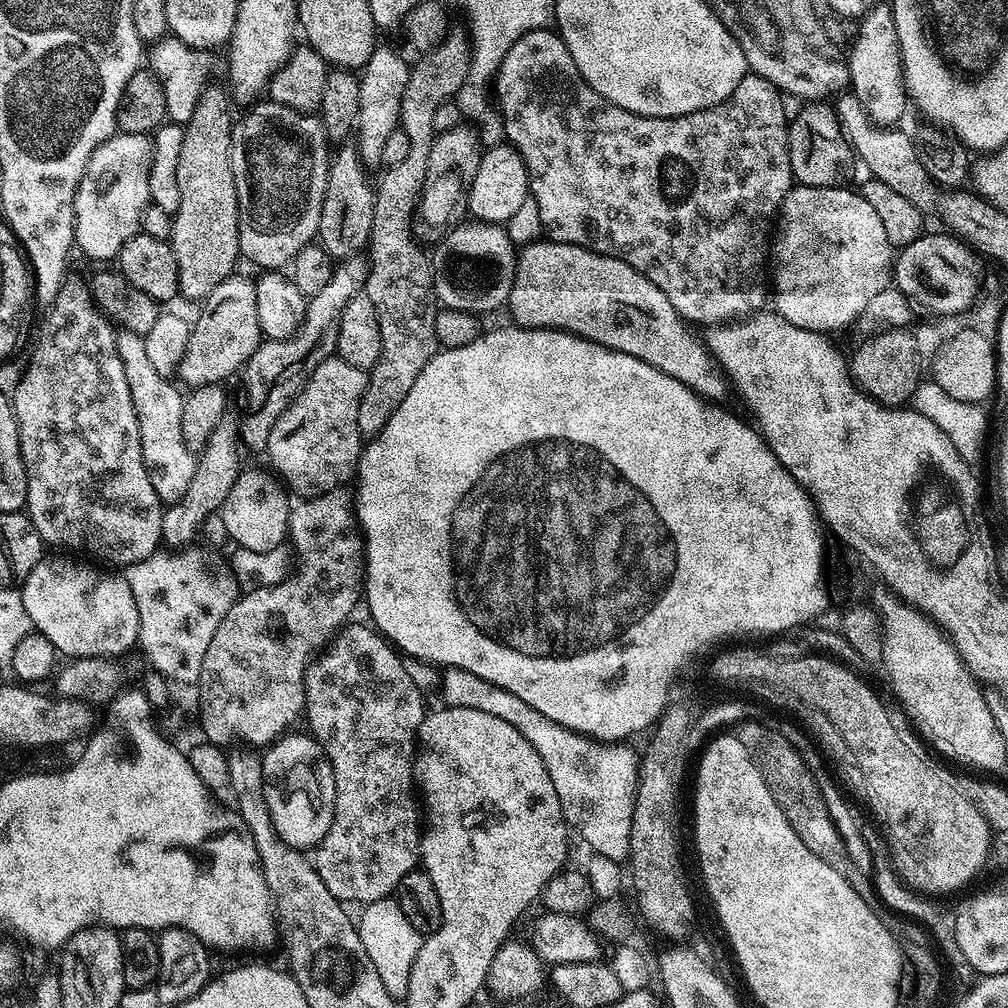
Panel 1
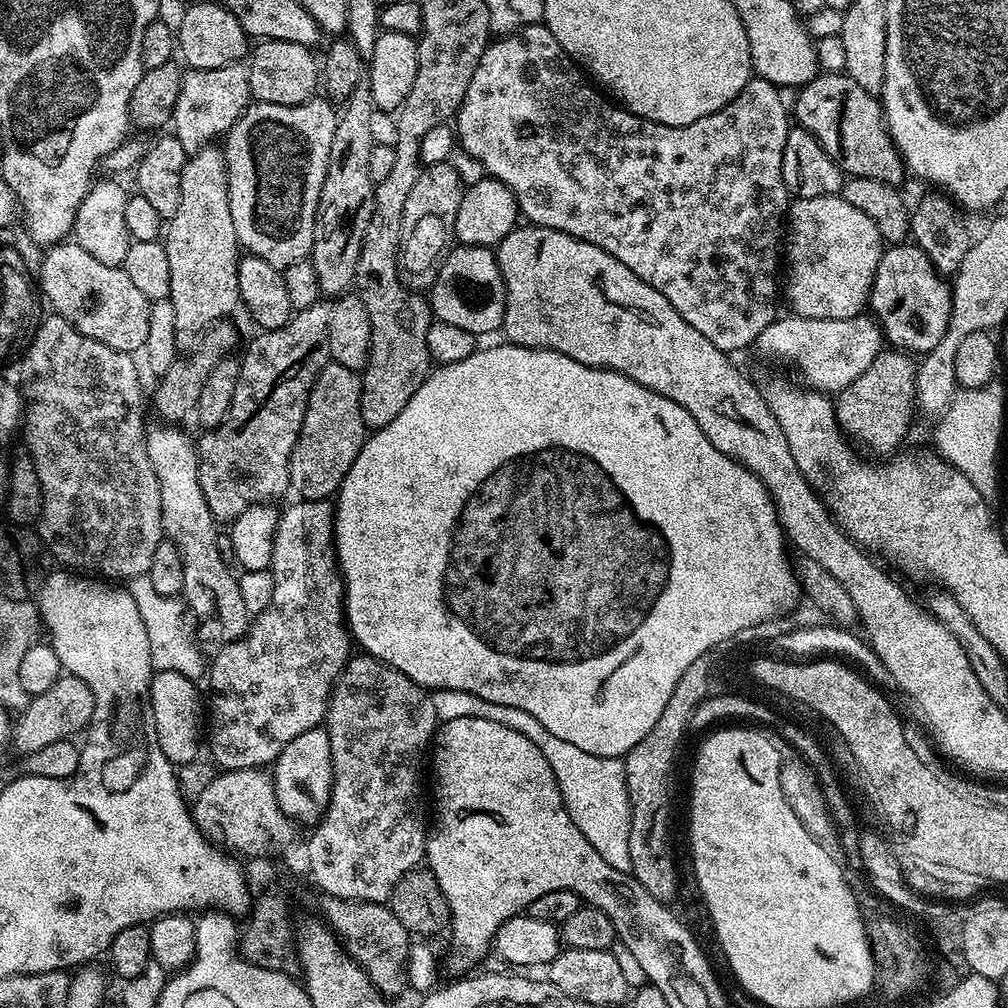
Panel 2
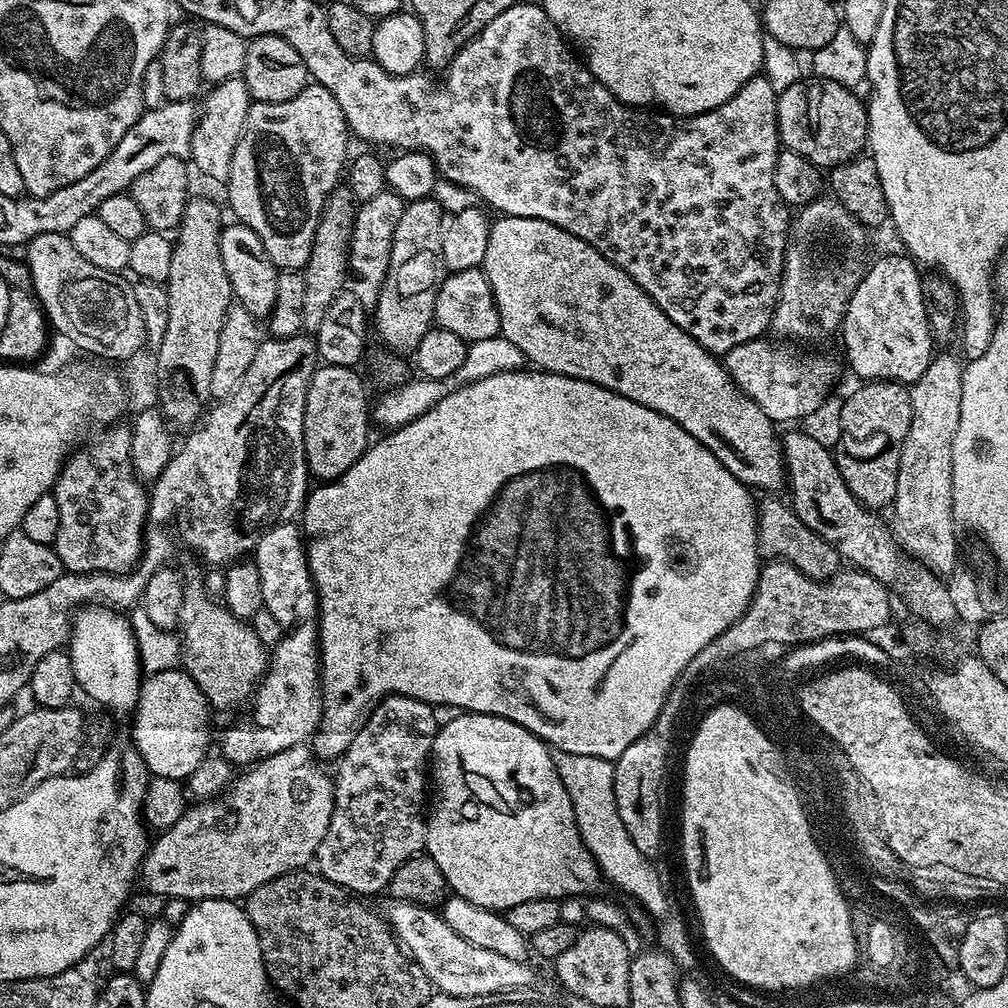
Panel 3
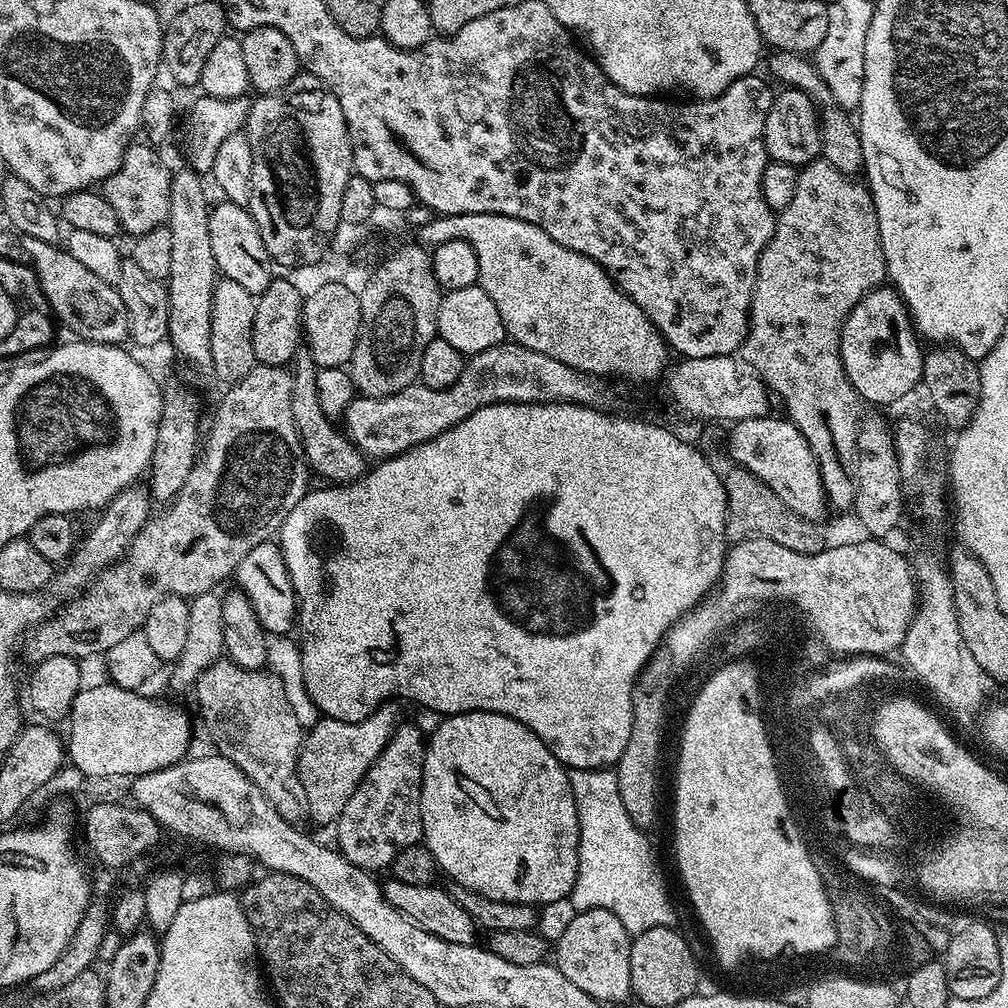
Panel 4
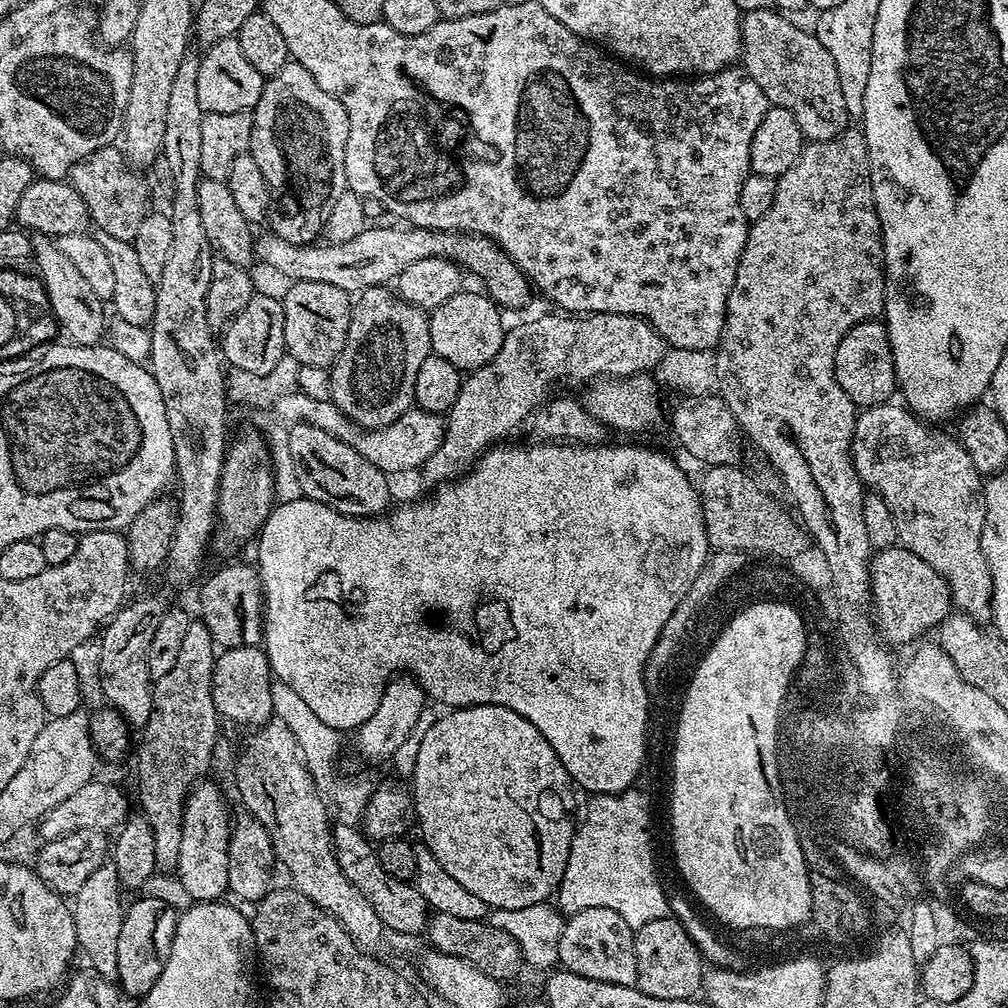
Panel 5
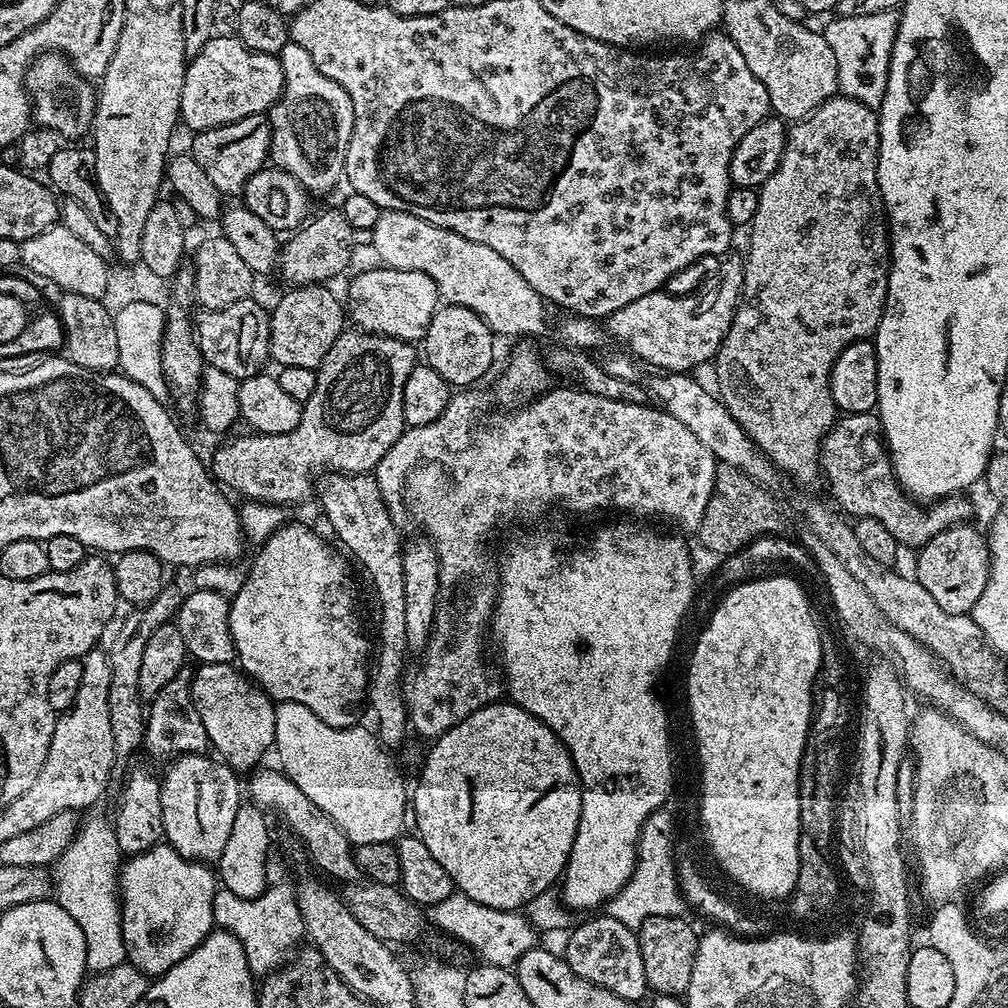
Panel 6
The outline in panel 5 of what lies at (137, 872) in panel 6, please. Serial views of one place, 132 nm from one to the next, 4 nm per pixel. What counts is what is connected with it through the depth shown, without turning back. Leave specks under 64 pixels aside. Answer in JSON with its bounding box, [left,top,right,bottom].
[115,896,178,998]

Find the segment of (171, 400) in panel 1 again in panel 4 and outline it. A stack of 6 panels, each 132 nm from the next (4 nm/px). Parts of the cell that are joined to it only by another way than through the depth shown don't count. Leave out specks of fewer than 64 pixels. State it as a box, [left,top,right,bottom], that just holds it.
[194,658,306,822]

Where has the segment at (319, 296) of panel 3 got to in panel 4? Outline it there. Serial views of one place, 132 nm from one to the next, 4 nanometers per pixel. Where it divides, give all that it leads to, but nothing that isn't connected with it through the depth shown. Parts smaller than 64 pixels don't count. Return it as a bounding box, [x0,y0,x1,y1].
[291,344,366,484]

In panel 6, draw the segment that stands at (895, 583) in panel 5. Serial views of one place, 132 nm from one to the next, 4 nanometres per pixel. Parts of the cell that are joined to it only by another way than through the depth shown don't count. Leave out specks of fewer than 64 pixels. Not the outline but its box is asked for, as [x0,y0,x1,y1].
[915,522,992,615]

